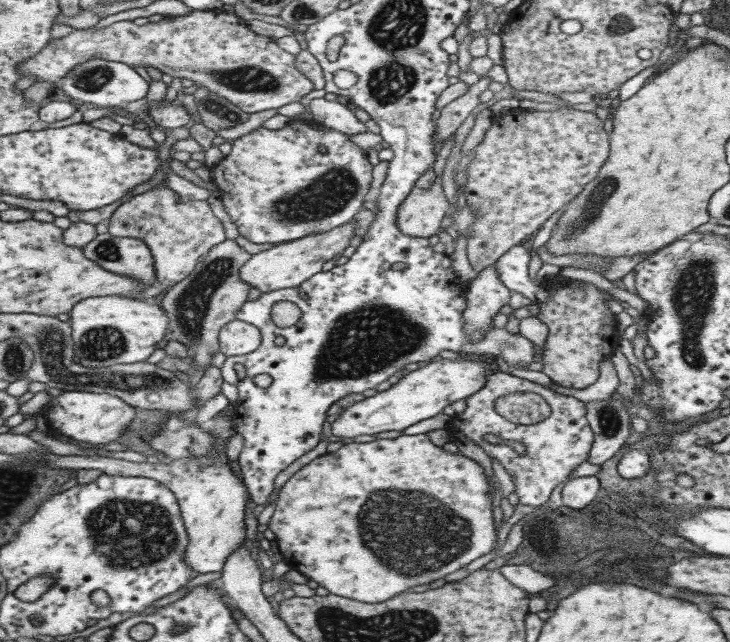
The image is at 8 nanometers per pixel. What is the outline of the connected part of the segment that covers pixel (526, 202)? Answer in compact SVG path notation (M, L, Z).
M570 105L560 106L556 111L534 111L526 113L524 110L515 109L506 115L493 115L490 128L486 131L482 141L472 150L474 157L467 166L468 181L465 184L465 195L471 209L478 214L476 222L471 226L471 238L467 242L467 257L476 272L482 272L485 268L492 266L495 262L513 246L527 243L538 232L544 222L558 212L562 206L567 205L582 189L592 181L600 172L600 168L606 162L609 155L609 135L604 130L604 121L599 119L595 113L584 112L573 109Z

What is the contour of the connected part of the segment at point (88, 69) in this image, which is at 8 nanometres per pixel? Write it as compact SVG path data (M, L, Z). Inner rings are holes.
M93 58L88 62L77 64L62 78L60 87L69 97L96 106L124 106L134 100L144 98L149 90L149 83L136 72L134 67L123 62Z

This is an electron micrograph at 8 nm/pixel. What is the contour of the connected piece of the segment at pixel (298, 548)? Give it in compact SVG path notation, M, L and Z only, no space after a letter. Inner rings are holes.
M427 434L403 435L393 440L392 438L377 439L374 442L364 442L364 444L352 442L352 444L346 444L332 454L326 453L319 456L297 470L285 482L275 503L276 511L267 525L274 532L275 540L288 566L301 572L314 582L318 582L320 586L324 586L328 592L336 596L370 604L384 602L410 587L429 584L434 580L444 578L446 574L452 574L452 572L460 570L463 566L474 562L476 558L490 554L498 544L498 534L496 533L497 528L493 514L495 501L491 495L491 486L485 468L479 462L461 453L452 454L452 452L446 452L446 450L438 448L438 446L432 444Z

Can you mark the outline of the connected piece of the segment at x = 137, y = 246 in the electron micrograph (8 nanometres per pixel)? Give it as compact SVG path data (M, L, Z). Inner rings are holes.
M107 232L97 234L92 242L89 242L82 248L82 252L86 255L86 258L93 260L96 264L114 274L135 278L141 284L148 286L156 282L155 262L151 250L143 240L138 238L120 238Z

